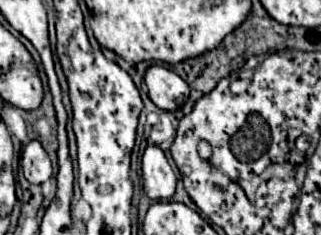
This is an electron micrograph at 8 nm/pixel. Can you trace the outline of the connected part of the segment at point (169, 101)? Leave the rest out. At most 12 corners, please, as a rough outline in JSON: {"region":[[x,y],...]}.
{"region":[[149,67],[149,99],[163,111],[177,111],[189,85],[171,69]]}

